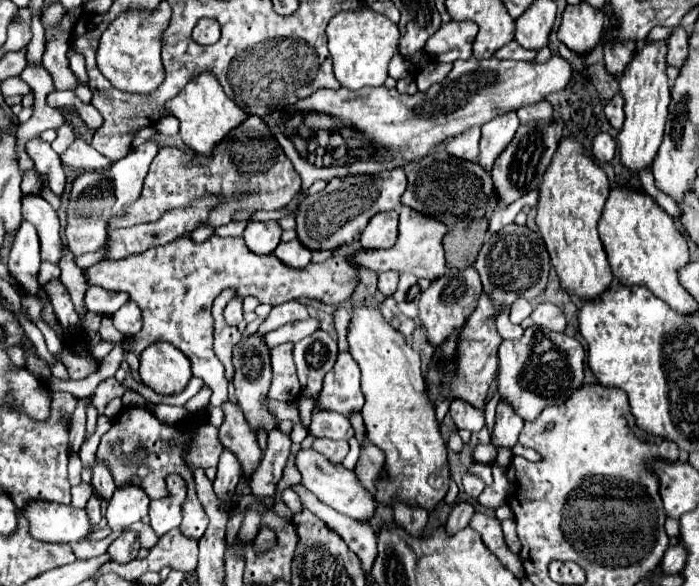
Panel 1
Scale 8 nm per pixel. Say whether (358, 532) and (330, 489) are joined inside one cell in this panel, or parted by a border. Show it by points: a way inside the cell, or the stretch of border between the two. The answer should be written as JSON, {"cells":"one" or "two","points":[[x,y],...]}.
{"cells":"two","points":[[300,484],[307,491],[314,493],[319,498],[319,501],[332,507],[336,512],[342,513],[352,520],[370,522]]}

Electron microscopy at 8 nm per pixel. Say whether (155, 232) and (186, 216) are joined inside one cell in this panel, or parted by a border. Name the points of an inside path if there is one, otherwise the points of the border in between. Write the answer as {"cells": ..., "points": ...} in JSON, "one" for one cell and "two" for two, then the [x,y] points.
{"cells":"one","points":[[170,222]]}

